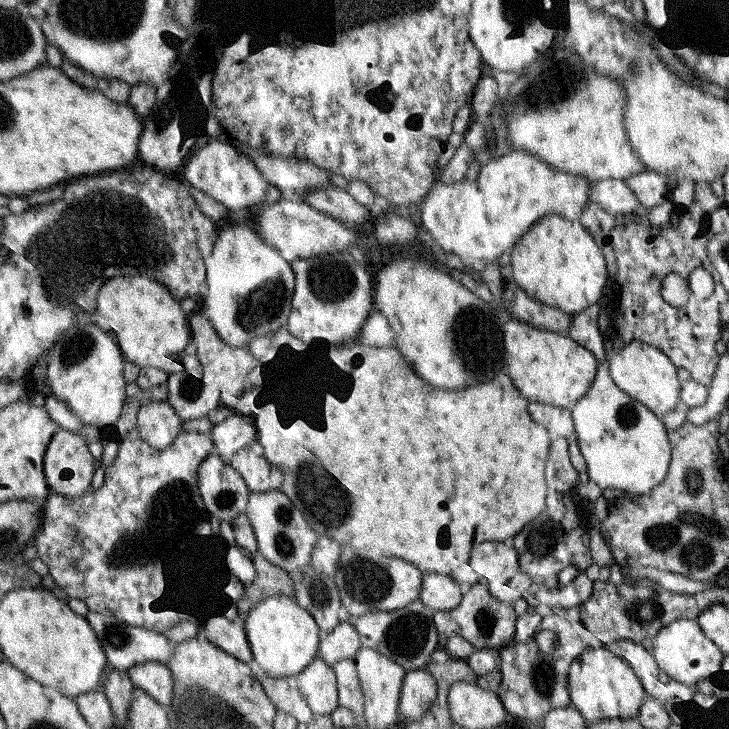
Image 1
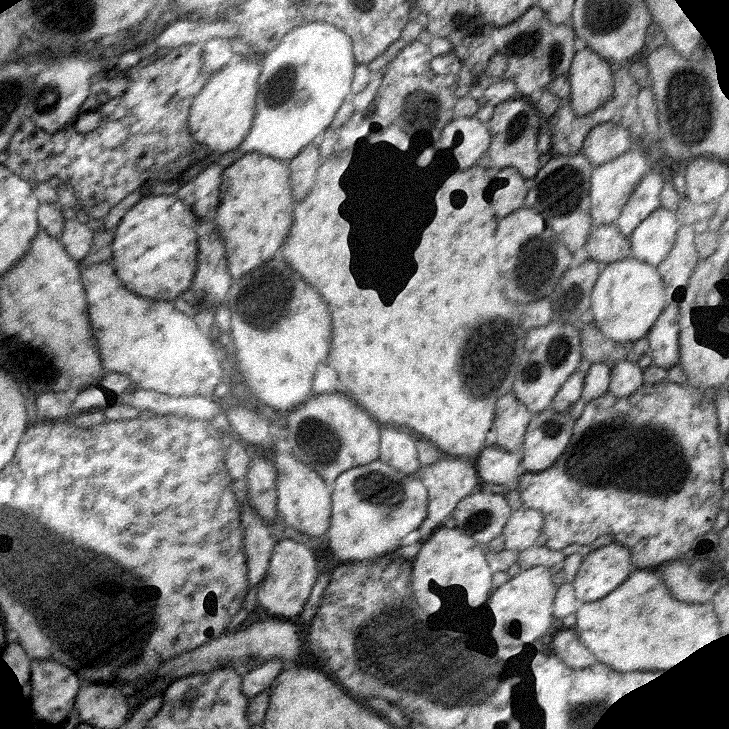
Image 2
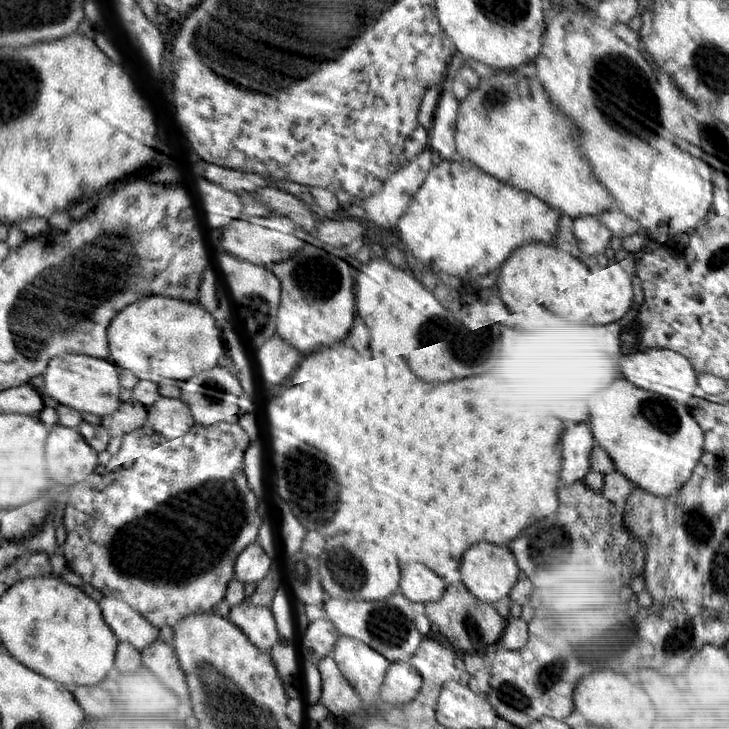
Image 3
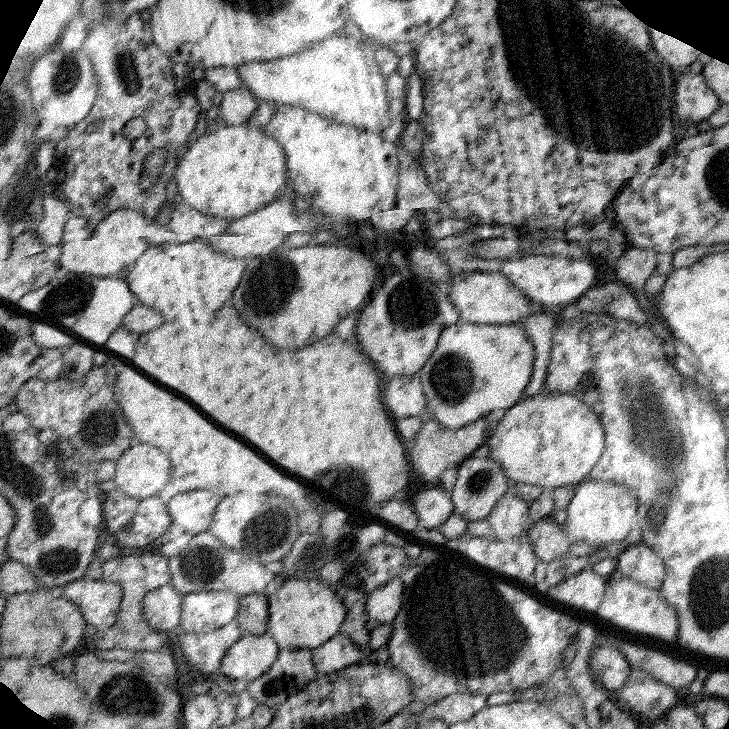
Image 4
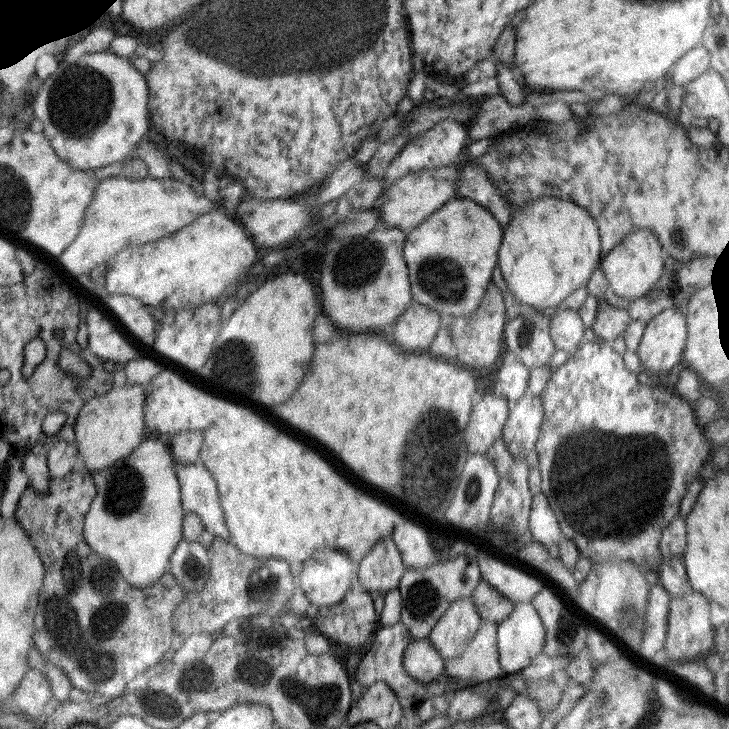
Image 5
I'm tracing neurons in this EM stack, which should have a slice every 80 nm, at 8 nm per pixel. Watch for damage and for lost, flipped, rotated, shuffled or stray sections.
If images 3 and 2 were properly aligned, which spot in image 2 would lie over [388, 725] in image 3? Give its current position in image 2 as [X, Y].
[642, 129]

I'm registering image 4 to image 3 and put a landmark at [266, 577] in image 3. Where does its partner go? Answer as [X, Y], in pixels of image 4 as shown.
[362, 611]

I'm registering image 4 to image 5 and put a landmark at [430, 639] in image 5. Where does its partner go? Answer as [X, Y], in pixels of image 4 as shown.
[185, 594]

